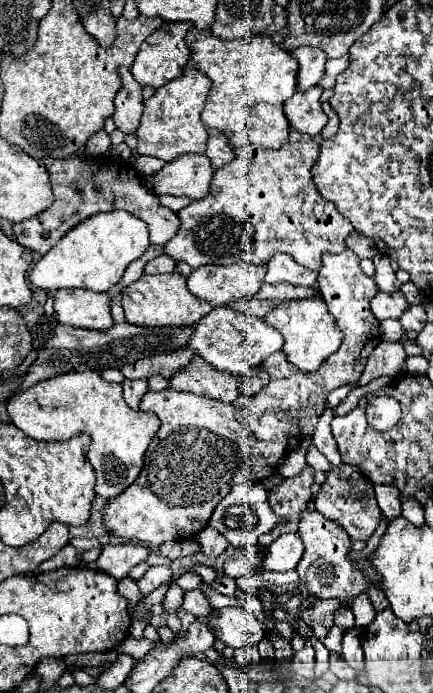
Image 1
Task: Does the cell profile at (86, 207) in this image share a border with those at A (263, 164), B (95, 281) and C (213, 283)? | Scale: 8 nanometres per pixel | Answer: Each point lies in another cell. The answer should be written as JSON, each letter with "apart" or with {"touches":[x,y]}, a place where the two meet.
{"A":{"touches":[176,231]},"B":{"touches":[105,212]},"C":"apart"}

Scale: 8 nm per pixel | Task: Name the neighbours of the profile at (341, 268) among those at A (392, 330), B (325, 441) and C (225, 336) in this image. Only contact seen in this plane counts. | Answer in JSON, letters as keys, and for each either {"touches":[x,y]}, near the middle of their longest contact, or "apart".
{"A":{"touches":[379,331]},"B":{"touches":[318,421]},"C":{"touches":[268,356]}}

